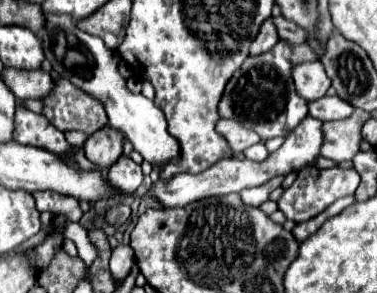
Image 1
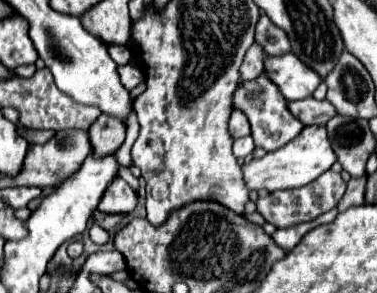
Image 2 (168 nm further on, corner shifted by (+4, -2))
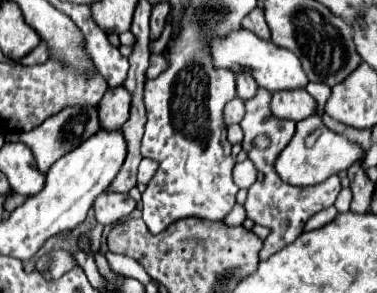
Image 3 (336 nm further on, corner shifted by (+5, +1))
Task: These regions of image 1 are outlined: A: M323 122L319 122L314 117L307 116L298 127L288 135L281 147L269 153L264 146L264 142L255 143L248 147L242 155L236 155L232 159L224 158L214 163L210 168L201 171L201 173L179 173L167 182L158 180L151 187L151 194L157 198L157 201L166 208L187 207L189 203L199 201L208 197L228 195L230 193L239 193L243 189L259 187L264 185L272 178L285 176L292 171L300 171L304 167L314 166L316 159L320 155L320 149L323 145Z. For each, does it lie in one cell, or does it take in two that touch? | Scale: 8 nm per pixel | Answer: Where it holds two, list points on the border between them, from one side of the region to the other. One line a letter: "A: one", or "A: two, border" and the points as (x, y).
A: two, border (269, 153), (266, 158), (260, 161), (255, 161), (242, 155)

